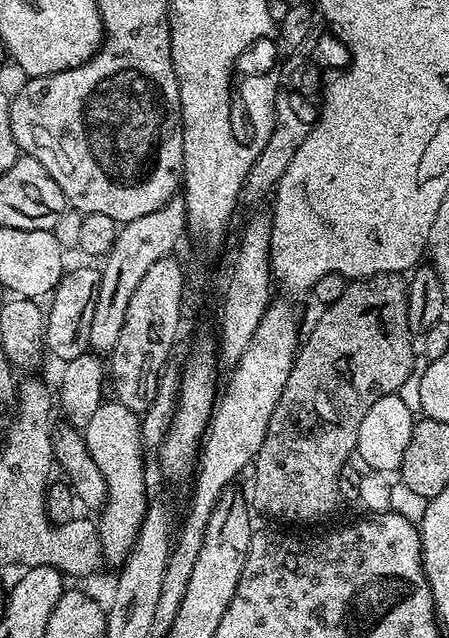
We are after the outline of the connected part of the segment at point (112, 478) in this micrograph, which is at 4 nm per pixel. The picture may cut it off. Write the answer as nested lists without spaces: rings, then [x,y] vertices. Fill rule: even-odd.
[[[104,399],[82,431],[86,447],[94,463],[98,463],[102,479],[106,481],[104,507],[99,510],[100,519],[98,518],[95,524],[103,560],[107,564],[109,561],[114,567],[122,566],[130,555],[150,504],[148,485],[144,482],[146,442],[140,431],[141,424],[141,418],[134,411],[130,411],[130,407],[115,399]]]

